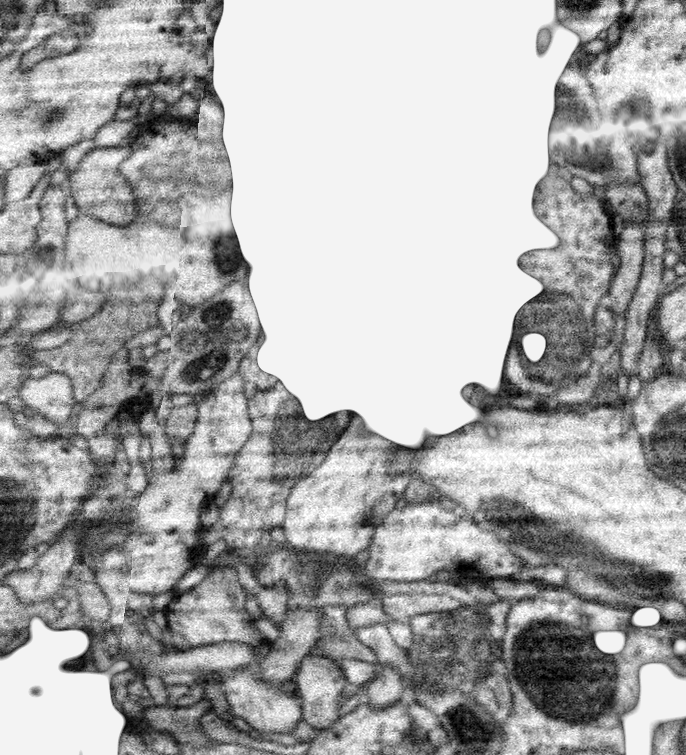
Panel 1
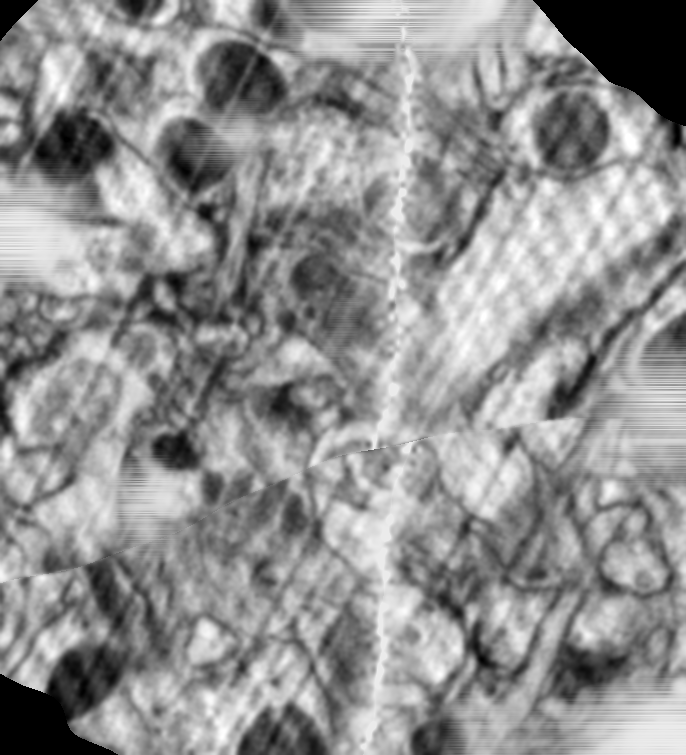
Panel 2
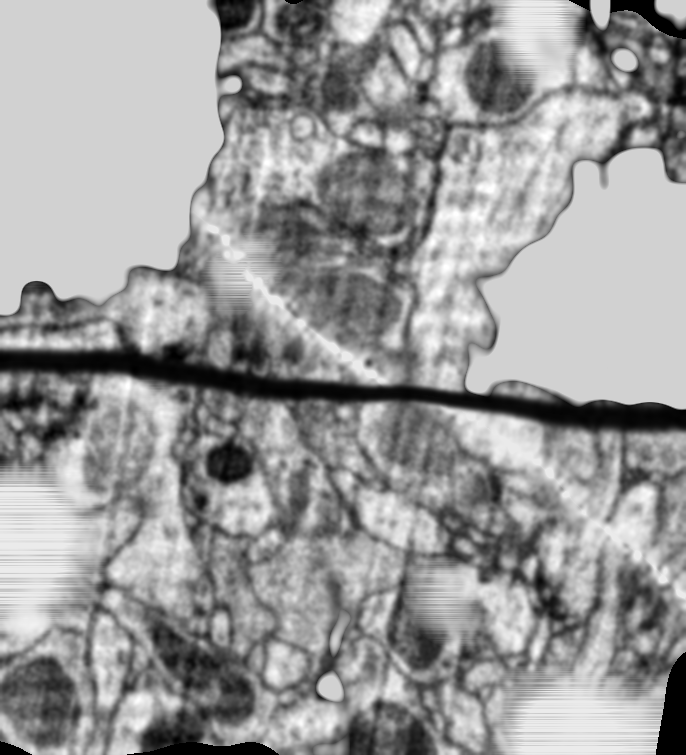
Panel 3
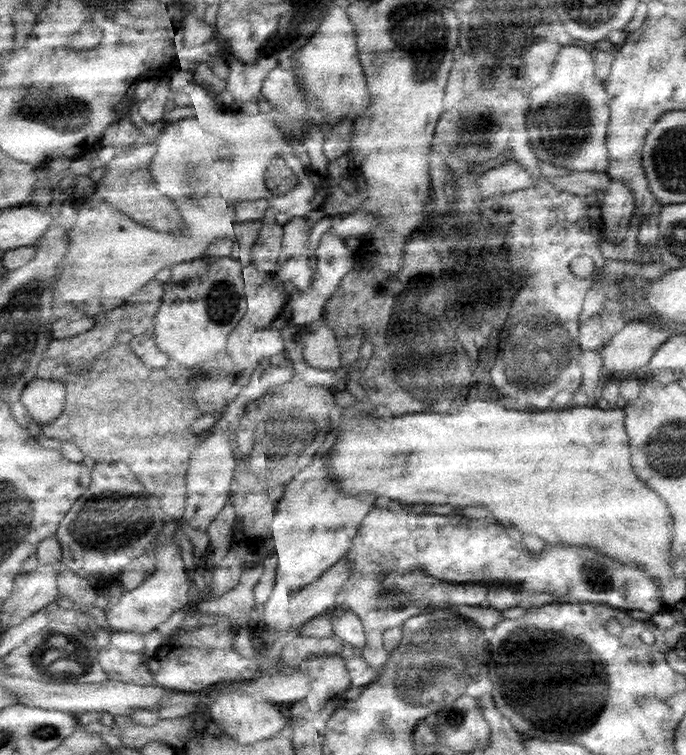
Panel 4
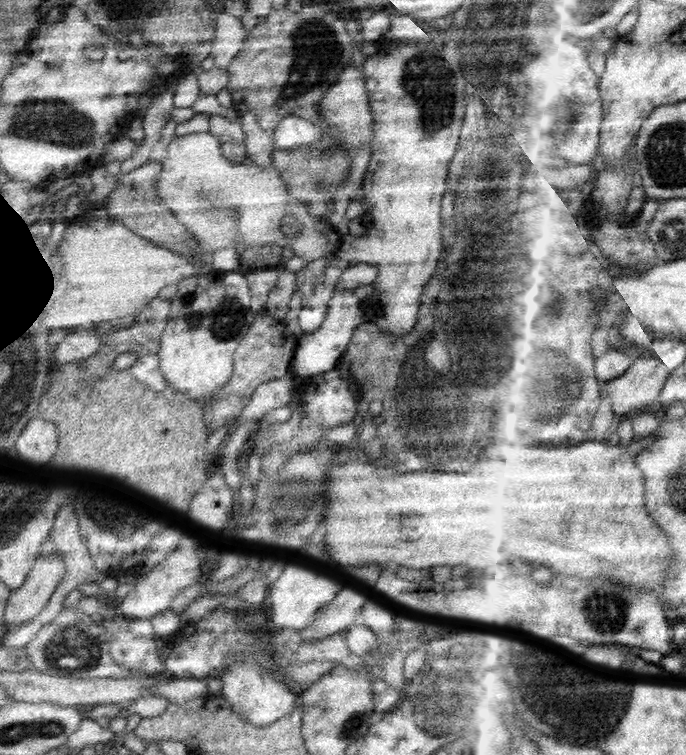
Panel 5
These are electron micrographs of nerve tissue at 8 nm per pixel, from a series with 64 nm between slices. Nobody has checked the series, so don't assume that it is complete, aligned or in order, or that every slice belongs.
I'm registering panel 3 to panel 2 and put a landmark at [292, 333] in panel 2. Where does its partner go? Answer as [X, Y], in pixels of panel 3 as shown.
[302, 363]

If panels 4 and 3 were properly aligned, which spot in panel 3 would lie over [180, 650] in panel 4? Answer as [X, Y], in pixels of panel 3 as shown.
[559, 588]

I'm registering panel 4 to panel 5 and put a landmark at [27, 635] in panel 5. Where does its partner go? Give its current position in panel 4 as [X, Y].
[17, 643]

